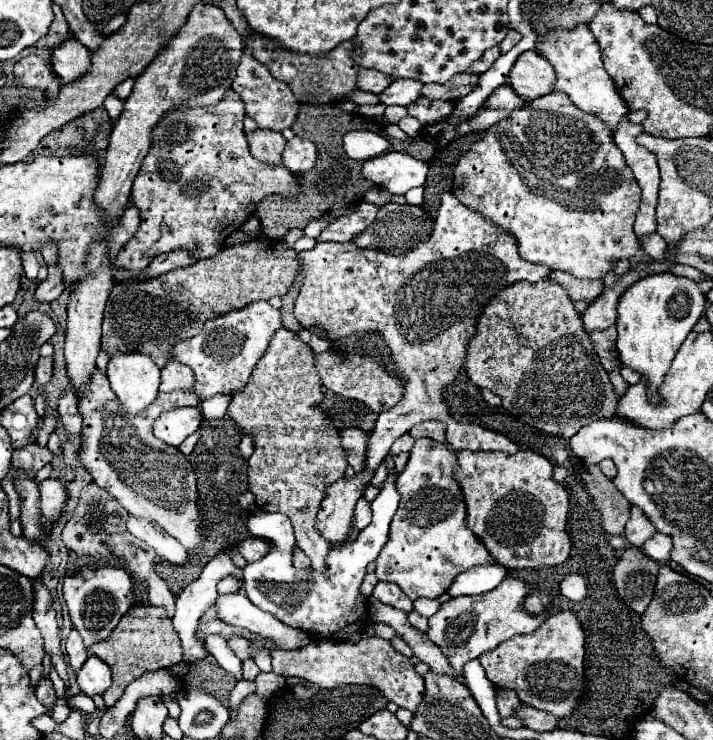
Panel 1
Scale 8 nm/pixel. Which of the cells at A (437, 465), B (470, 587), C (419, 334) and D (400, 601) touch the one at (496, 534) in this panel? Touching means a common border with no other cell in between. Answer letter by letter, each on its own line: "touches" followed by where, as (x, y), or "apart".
A: touches (465, 510)
B: touches (502, 566)
C: touches (486, 450)
D: apart

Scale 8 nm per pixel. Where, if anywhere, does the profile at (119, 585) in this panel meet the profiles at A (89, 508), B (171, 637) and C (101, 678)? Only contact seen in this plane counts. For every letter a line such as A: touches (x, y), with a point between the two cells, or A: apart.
A: touches (130, 574)
B: touches (114, 628)
C: touches (83, 663)

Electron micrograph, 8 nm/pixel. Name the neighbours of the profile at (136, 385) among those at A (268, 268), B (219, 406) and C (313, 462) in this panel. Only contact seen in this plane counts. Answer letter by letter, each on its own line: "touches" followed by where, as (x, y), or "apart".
A: touches (139, 352)
B: apart
C: apart

